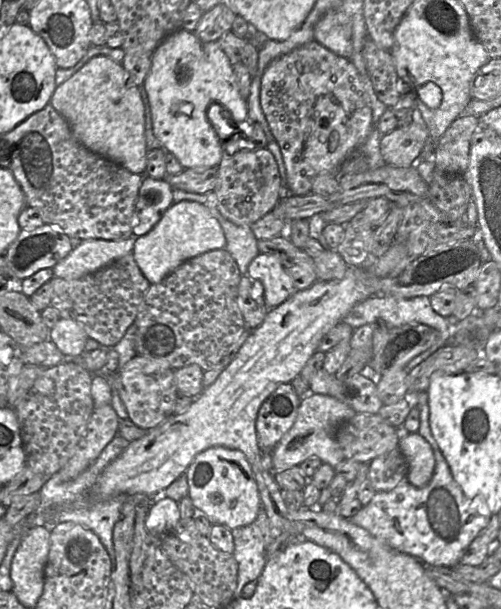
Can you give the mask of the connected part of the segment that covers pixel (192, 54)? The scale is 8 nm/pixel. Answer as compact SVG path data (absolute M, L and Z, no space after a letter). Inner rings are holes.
M179 29L171 33L162 42L160 42L160 44L153 51L151 55L150 70L143 82L143 86L148 95L154 135L162 143L165 151L173 154L184 168L218 167L222 159L222 133L224 132L227 134L227 132L230 131L230 128L232 132L240 133L240 131L237 129L237 125L248 119L248 113L246 101L240 96L232 66L229 63L226 54L218 45L217 41L203 42L193 32L183 29ZM212 104L219 104L222 107L222 110L219 110L220 119L216 119L216 122L214 122L214 127L209 122L206 114L207 109Z

